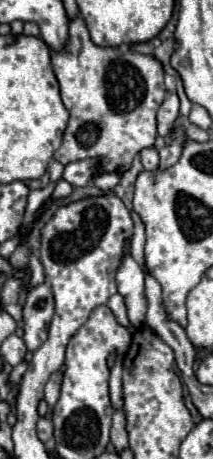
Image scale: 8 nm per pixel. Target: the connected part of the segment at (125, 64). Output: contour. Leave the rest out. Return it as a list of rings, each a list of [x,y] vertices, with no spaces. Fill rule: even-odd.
[[[81,16],[69,22],[67,44],[63,50],[51,54],[51,64],[61,86],[63,104],[71,114],[65,136],[63,136],[63,144],[55,152],[53,158],[61,164],[69,164],[75,160],[101,156],[103,164],[99,172],[111,172],[117,166],[121,166],[125,172],[131,166],[133,156],[139,154],[143,148],[151,148],[155,142],[155,136],[157,136],[155,116],[167,94],[165,84],[163,84],[163,74],[165,74],[163,64],[157,58],[151,58],[149,54],[139,54],[129,48],[111,48],[111,46],[93,44]]]

